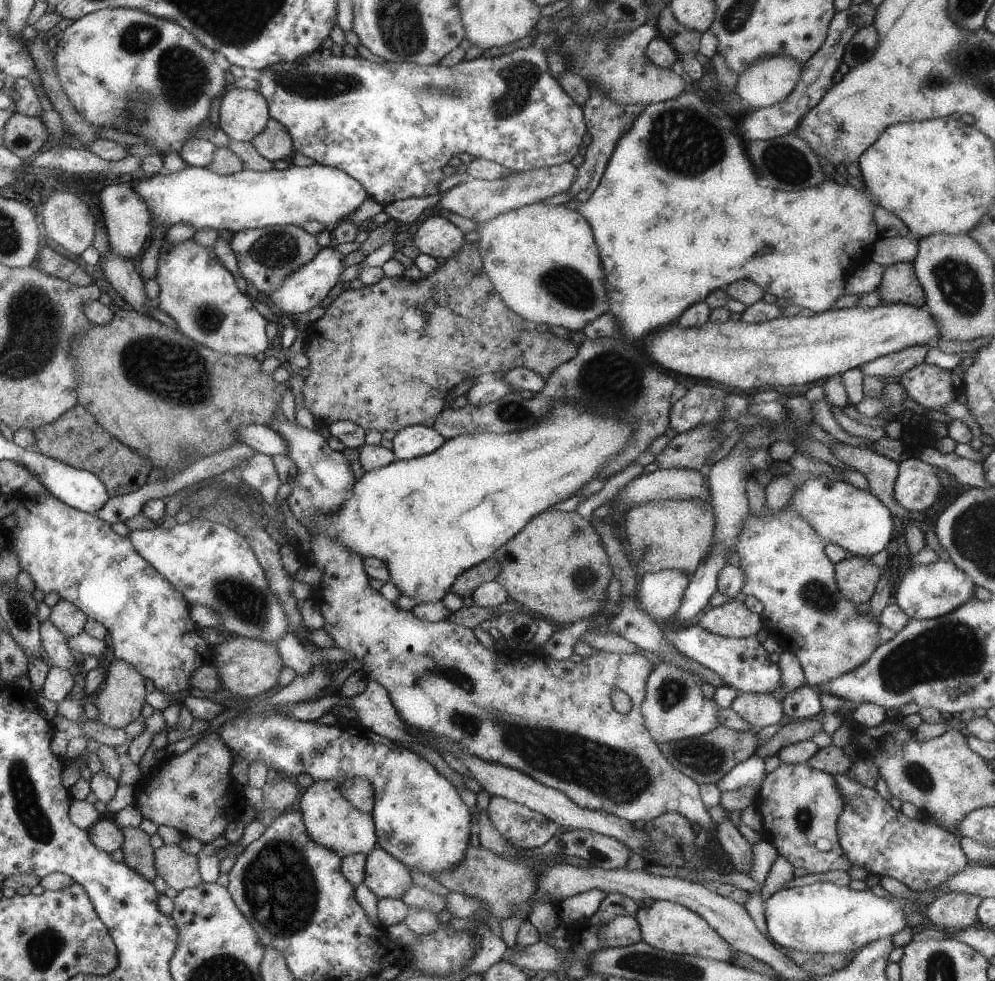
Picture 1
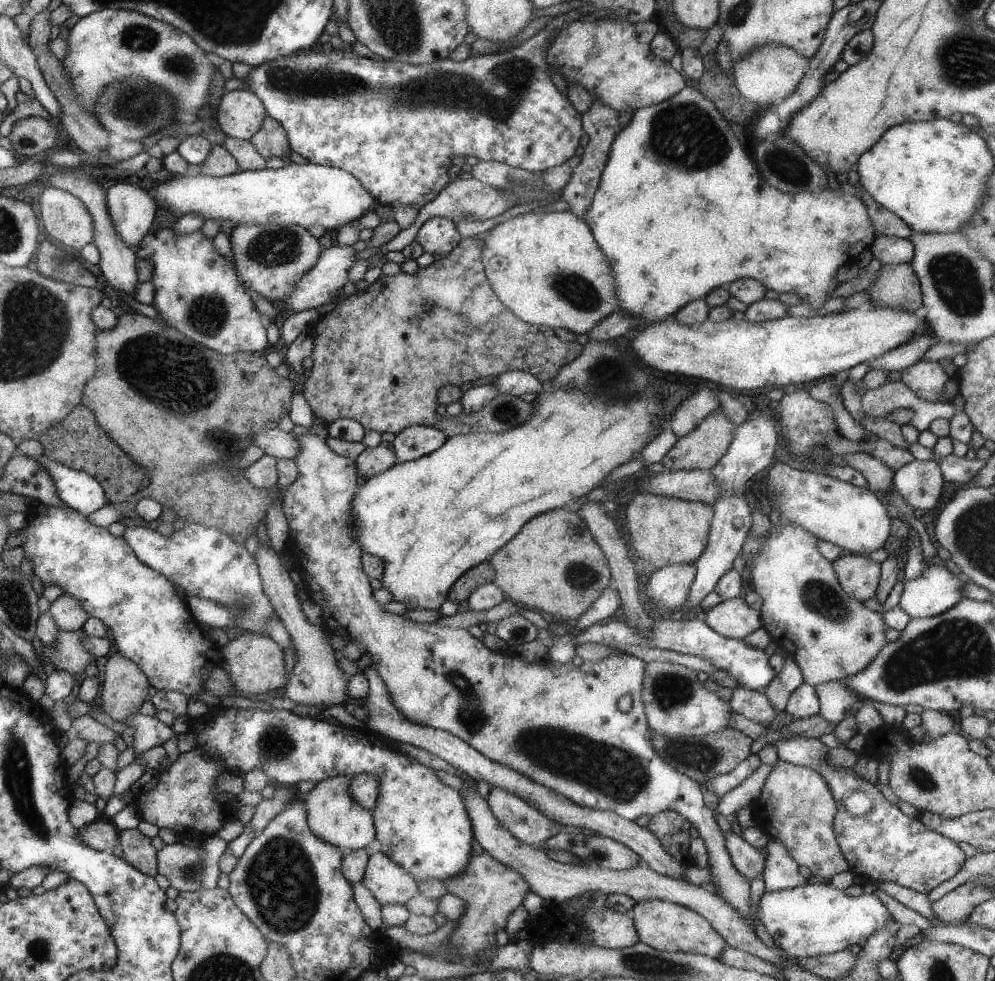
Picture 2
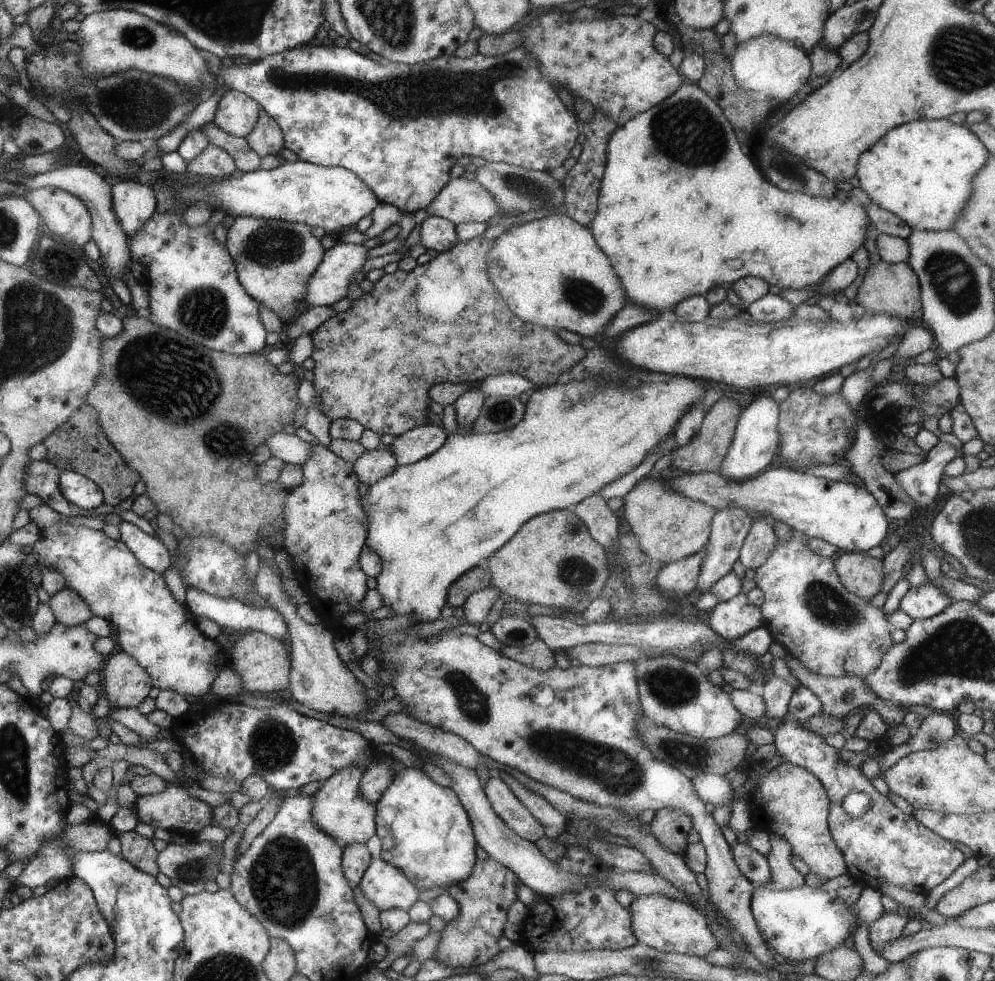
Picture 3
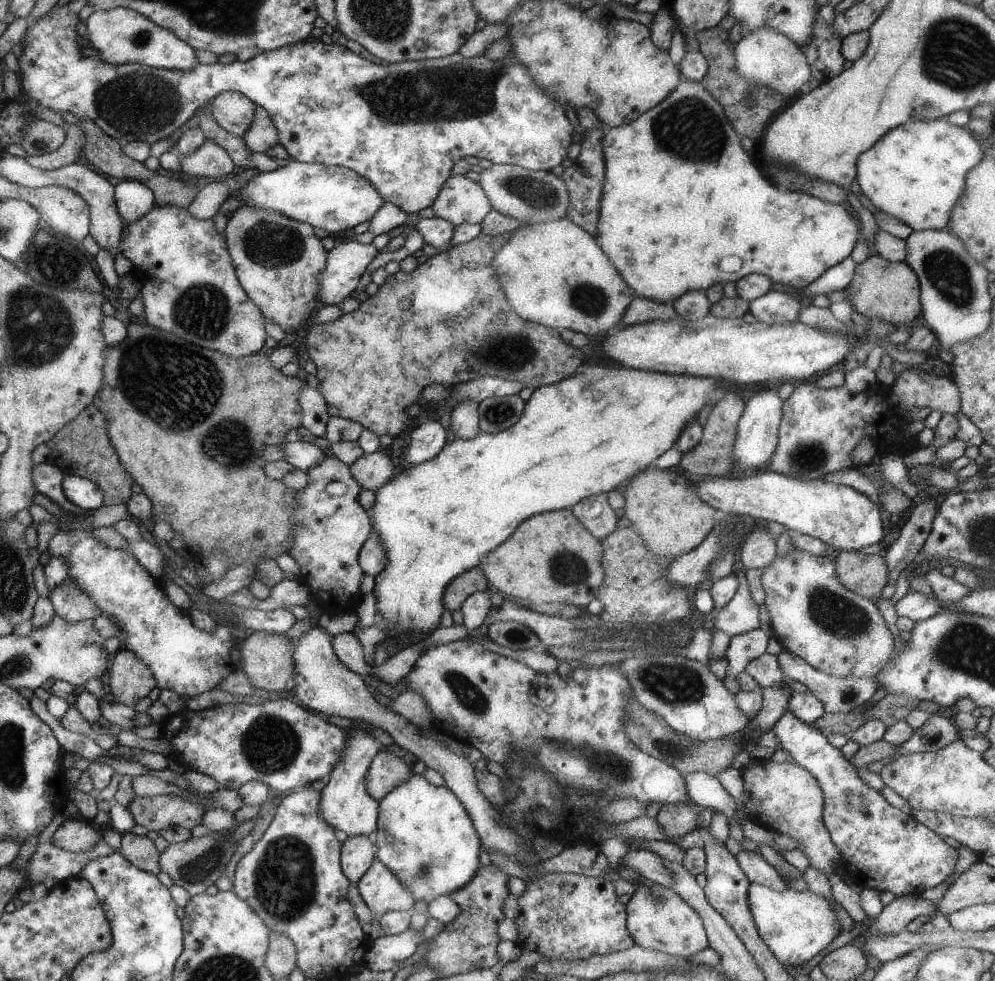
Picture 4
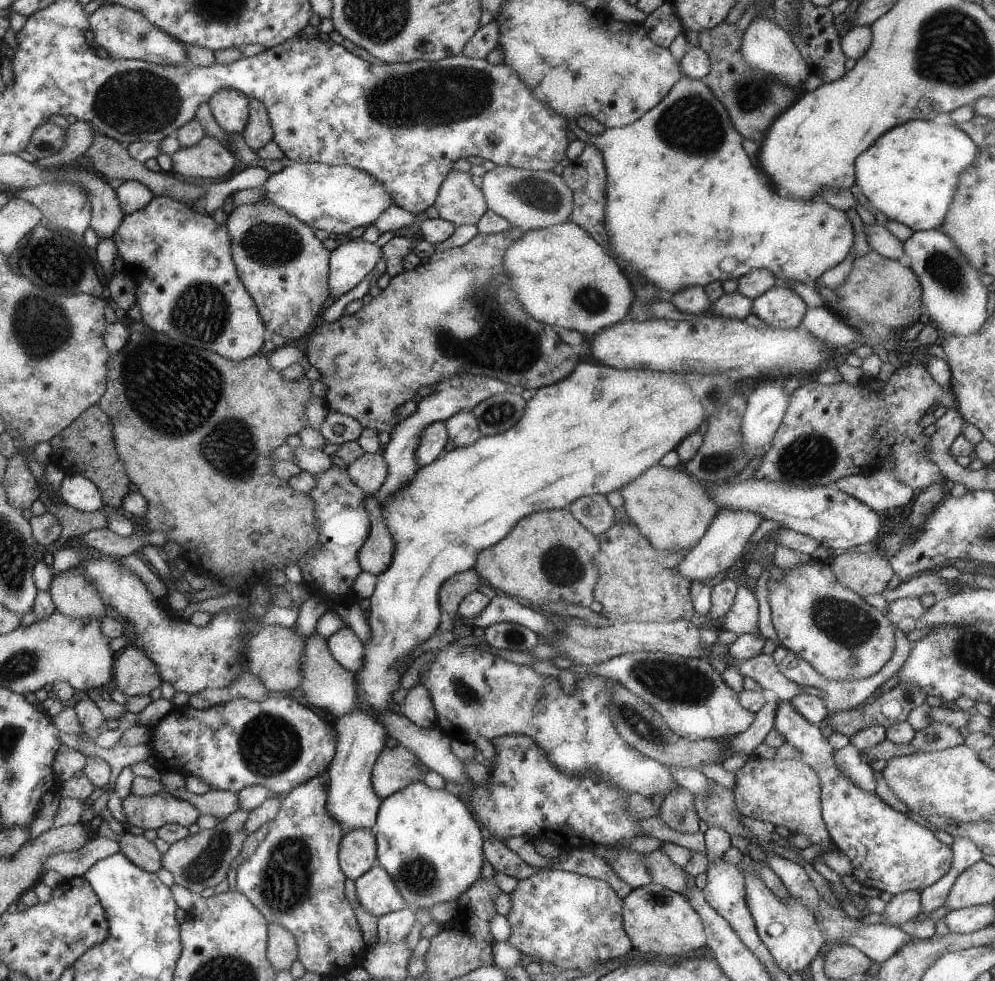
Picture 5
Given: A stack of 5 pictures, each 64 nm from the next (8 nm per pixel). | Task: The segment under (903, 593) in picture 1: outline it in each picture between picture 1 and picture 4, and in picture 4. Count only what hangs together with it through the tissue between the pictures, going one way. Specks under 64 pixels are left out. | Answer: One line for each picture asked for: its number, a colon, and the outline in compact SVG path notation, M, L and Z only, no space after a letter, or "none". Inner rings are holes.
2: M943 564L927 566L917 578L905 580L899 608L911 618L933 618L963 598L965 576L951 574Z
3: M927 580L919 586L911 586L901 598L897 610L901 610L913 620L927 620L943 612L949 604L951 604L949 596L941 592L931 580Z
4: M907 592L897 604L895 604L895 612L899 618L909 618L913 622L923 622L933 618L935 614L941 612L945 604L941 600L937 600L935 596L929 598L925 594L919 592Z

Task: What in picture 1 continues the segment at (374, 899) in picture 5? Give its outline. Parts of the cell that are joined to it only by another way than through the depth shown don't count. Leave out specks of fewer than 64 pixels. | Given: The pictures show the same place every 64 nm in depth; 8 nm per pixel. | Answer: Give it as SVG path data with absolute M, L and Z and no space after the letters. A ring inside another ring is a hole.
M373 848L365 862L365 884L379 898L399 900L411 884L409 870L401 860L391 856L387 850Z

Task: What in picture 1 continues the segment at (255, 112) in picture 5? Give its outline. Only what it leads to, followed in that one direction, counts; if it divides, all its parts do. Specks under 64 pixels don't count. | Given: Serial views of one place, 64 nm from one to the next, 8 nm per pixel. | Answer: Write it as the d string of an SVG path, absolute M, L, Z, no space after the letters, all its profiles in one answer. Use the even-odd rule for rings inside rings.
M269 120L263 134L259 134L257 138L251 140L251 144L259 152L259 156L267 158L269 162L287 158L291 154L291 142L293 142L293 138L291 138L289 130L283 126L283 122L277 122L277 120Z

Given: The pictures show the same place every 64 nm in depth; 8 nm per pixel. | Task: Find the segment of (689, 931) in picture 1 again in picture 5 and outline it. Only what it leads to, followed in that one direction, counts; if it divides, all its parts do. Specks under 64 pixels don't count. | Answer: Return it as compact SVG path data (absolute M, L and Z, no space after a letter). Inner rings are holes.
M649 882L641 888L635 888L625 896L625 900L623 900L623 928L633 944L633 950L637 950L641 954L651 952L657 956L683 956L683 954L689 954L689 952L695 952L695 950L707 946L703 922L701 922L699 914L689 906L687 898L683 894L677 894L669 888L653 884L653 882Z

